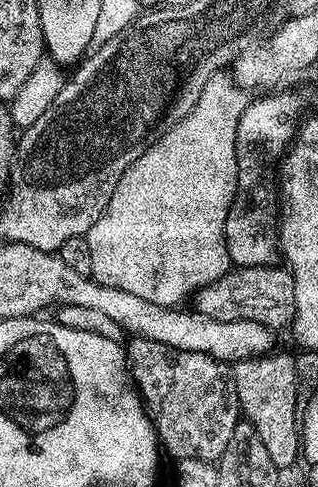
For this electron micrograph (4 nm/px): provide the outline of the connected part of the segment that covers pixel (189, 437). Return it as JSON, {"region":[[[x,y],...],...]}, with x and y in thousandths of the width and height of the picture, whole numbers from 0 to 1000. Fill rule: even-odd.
{"region":[[[418,692],[396,710],[412,782],[453,819],[453,838],[478,860],[513,922],[525,930],[531,924],[544,943],[607,940],[689,951],[698,928],[711,928],[711,912],[723,912],[723,895],[736,895],[742,869],[764,858],[805,881],[862,953],[896,961],[937,949],[950,932],[937,873],[937,778],[931,735],[906,727],[865,727],[726,745],[742,825],[767,848],[755,850],[730,819],[717,776],[704,770],[708,754],[657,729],[572,723],[522,706],[497,706],[497,698],[431,692]]]}

